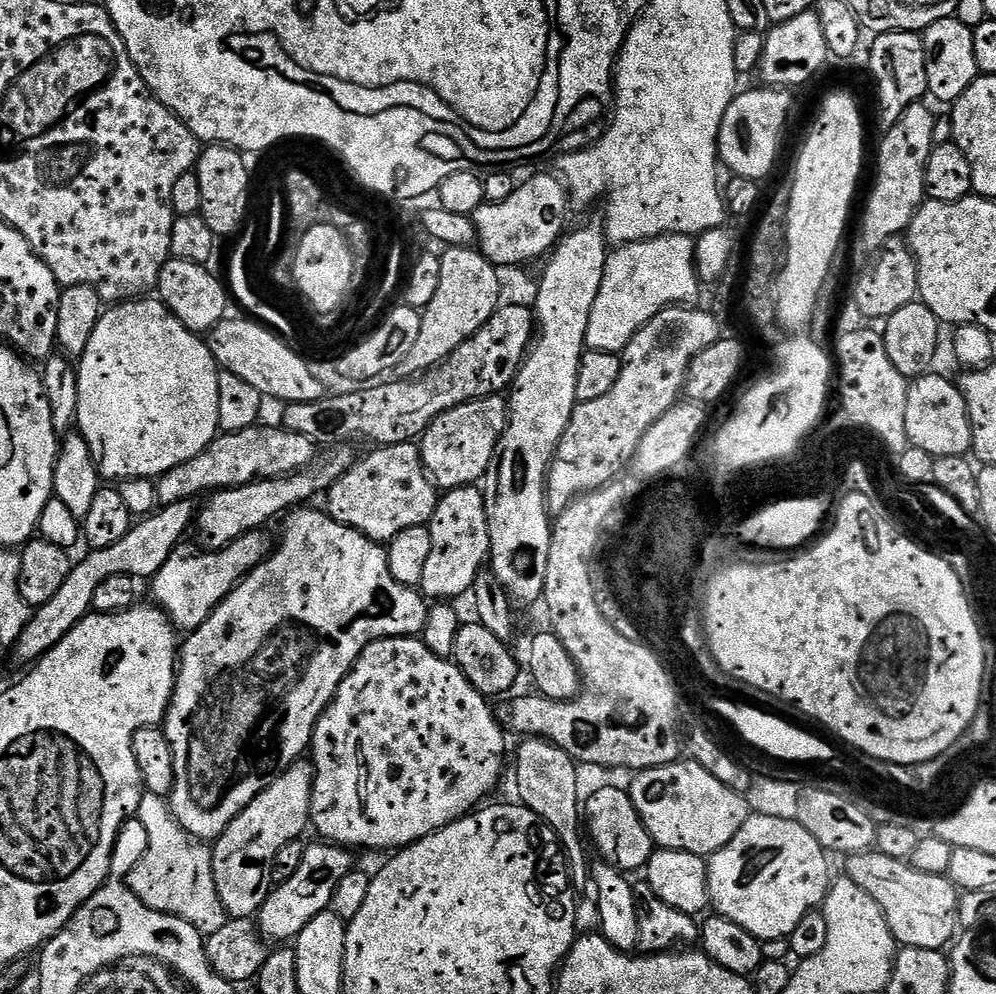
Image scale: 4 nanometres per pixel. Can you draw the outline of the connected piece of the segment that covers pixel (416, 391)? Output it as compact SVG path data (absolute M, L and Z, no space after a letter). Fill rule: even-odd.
M503 304L486 322L486 326L479 328L450 359L439 364L415 378L395 378L389 384L372 382L367 386L356 386L353 392L340 392L337 396L325 395L323 400L314 402L298 402L289 404L283 410L282 426L287 432L302 434L302 438L310 438L317 446L344 446L357 436L360 440L369 440L369 445L383 446L385 444L407 444L415 441L428 429L446 410L454 410L471 400L484 400L511 389L520 367L524 365L524 357L528 355L534 343L534 312L526 305Z

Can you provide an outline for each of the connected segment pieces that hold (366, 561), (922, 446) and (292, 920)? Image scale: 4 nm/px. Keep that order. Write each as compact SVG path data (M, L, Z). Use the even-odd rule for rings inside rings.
M297 506L283 517L284 533L273 547L272 553L266 557L250 575L245 576L228 597L221 602L193 632L187 633L188 640L179 645L178 667L176 669L176 689L172 691L172 701L168 714L162 725L166 738L174 750L174 774L176 785L170 797L170 807L173 816L191 836L197 840L214 842L278 778L287 768L301 759L309 751L312 743L312 732L316 728L320 716L328 709L328 703L336 698L338 686L347 678L348 672L356 665L356 659L366 650L368 644L375 640L391 640L394 636L419 637L426 626L429 601L415 587L398 582L394 574L390 574L388 549L383 543L370 539L365 532L354 530L334 517L327 511L320 512L313 506Z
M933 370L909 383L906 403L906 434L909 445L931 456L968 456L972 452L972 423L966 398L955 379Z
M327 842L309 843L302 854L302 862L298 870L287 882L275 885L268 893L266 902L258 913L258 927L261 936L269 941L292 942L306 925L318 914L329 911L334 898L334 890L338 882L347 872L353 871L353 853L349 849L340 847L339 844Z

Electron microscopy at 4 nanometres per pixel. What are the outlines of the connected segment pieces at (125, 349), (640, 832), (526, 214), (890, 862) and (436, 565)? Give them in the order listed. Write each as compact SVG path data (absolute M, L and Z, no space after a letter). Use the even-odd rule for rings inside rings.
M141 298L109 307L101 316L90 346L79 357L76 424L86 438L101 477L108 482L158 478L182 462L190 462L220 432L218 378L221 369L207 343L192 332L158 298Z
M600 788L592 797L587 797L582 808L586 817L586 836L596 847L596 856L613 864L625 874L633 874L645 867L654 851L652 835L646 830L631 795L620 788Z
M555 175L553 176L532 176L525 184L523 181L517 186L514 194L510 194L510 198L506 198L506 202L498 202L497 204L486 202L482 206L478 206L478 210L472 213L478 250L496 267L528 266L531 260L536 260L539 256L541 258L547 257L560 243L566 232L564 219L568 216L570 192Z
M875 850L855 852L847 857L846 863L847 879L858 882L858 886L862 886L862 890L866 890L866 894L870 894L878 906L882 906L897 945L944 950L953 943L958 932L961 893L947 875L920 872L907 860L886 858L886 854Z
M476 486L447 489L437 499L427 530L430 534L430 558L419 583L423 595L436 602L452 602L463 592L464 595L471 593L474 578L490 556L490 530L483 491Z

